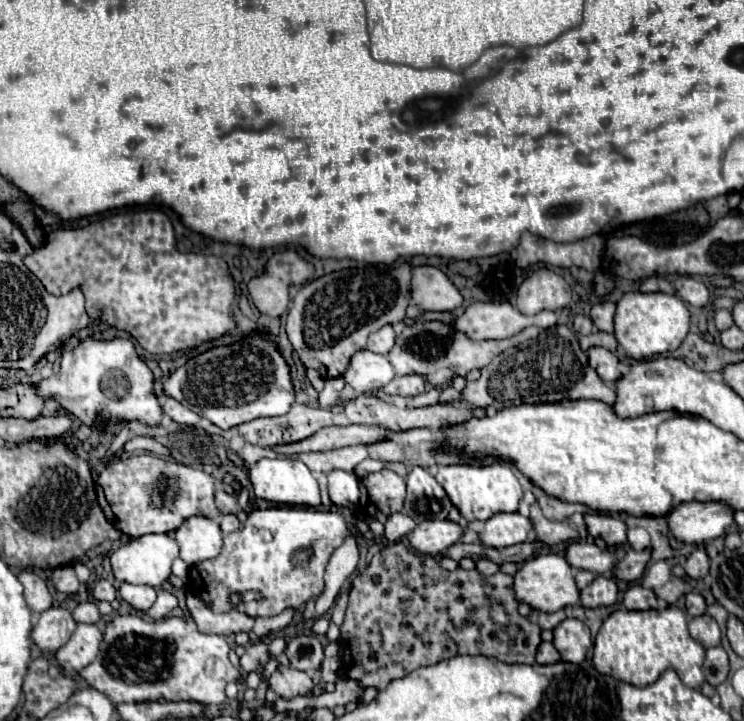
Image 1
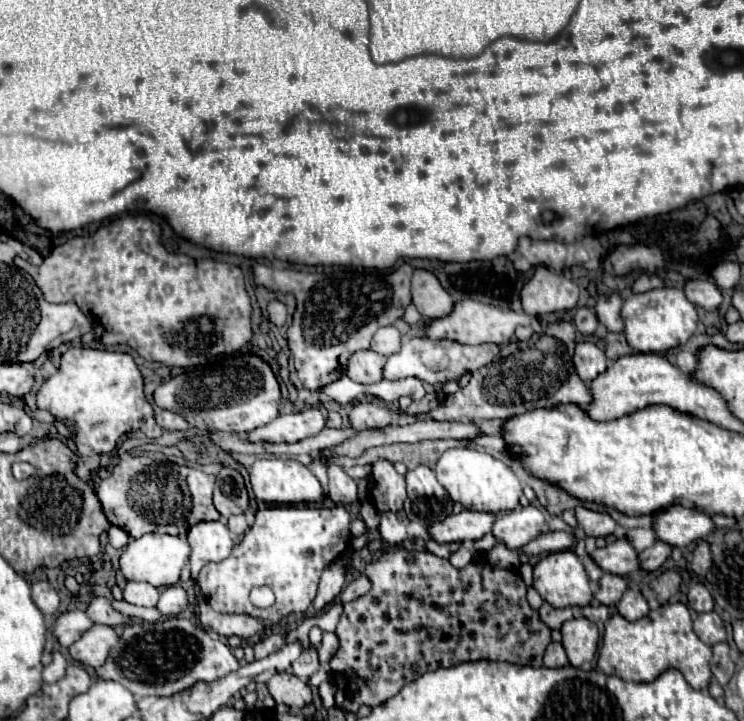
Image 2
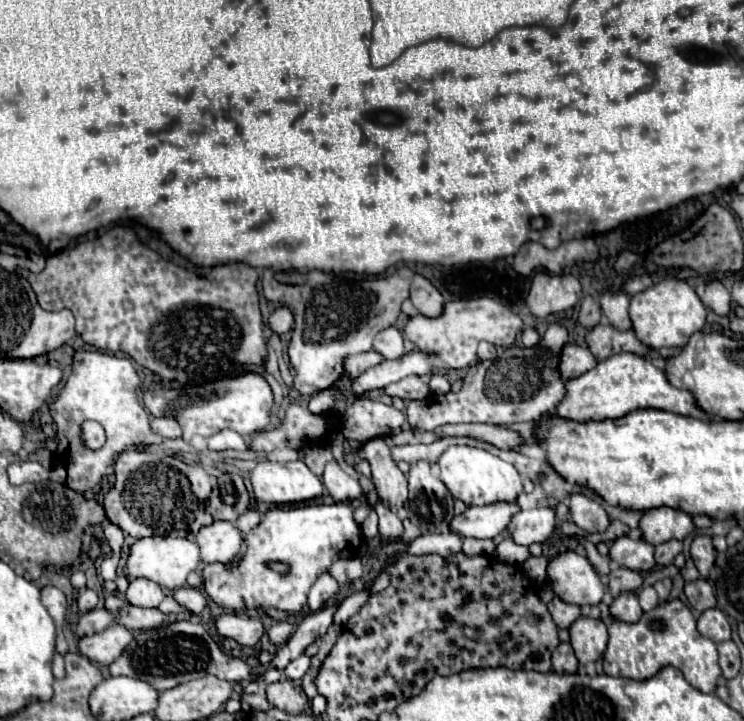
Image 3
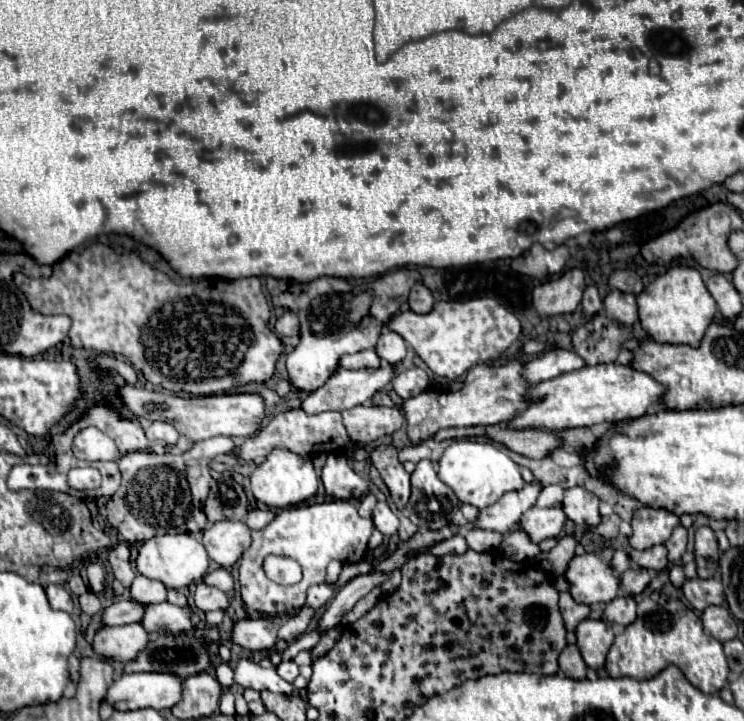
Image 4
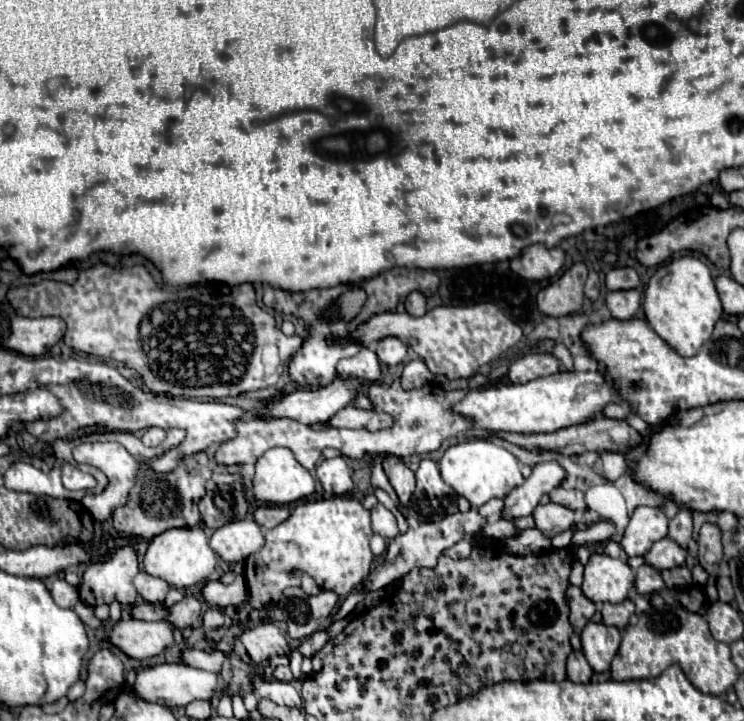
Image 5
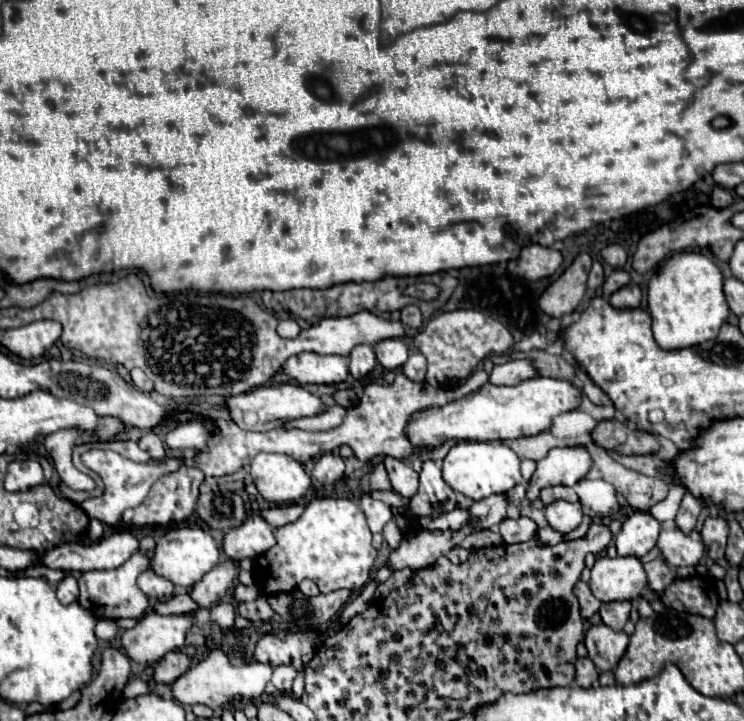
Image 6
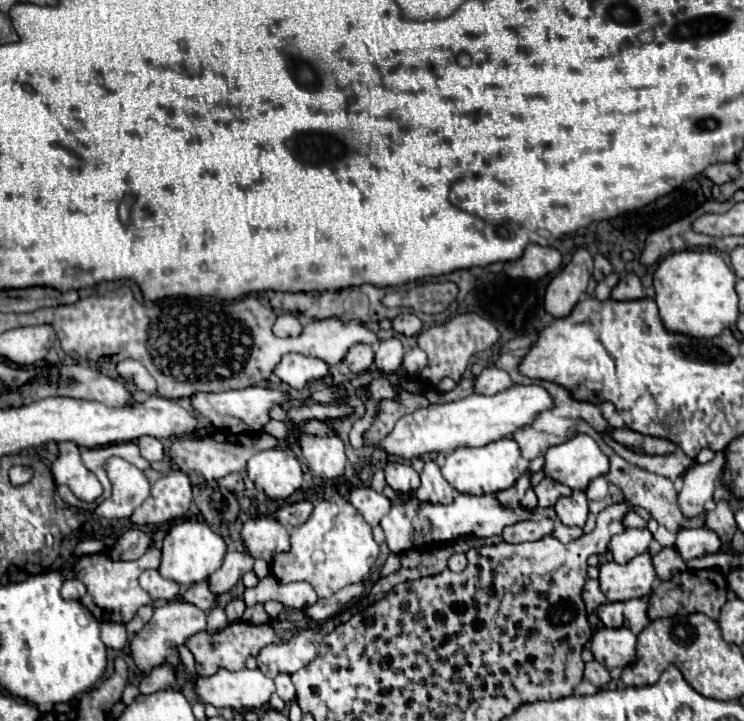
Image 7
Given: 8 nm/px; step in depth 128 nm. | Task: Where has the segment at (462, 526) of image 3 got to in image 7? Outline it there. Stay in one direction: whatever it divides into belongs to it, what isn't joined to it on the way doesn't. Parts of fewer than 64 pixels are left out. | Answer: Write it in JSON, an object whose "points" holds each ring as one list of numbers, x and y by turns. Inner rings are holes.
{"points":[[576,434,574,438,548,448,544,464,546,476,572,490,586,490,588,484,594,478,604,476,608,468,608,456,588,434]]}

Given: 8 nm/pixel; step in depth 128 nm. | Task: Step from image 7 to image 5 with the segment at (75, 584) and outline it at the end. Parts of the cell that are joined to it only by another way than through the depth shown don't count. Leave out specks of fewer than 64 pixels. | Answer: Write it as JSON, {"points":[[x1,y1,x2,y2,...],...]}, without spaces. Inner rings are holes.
{"points":[[62,578,54,580,50,592,52,592,52,598,56,600,56,604,58,604,60,608,74,608,76,602,78,602,78,590,76,590,74,586,70,586,70,584,68,584,66,580,62,580]]}

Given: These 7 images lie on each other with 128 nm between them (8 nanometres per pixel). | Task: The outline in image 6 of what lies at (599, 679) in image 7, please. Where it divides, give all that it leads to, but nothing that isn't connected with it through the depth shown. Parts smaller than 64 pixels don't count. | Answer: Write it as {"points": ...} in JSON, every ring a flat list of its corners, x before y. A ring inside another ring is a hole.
{"points":[[578,658,576,662,576,684,582,688,590,688,594,686,594,682,598,682,600,672,596,670,594,662,590,658]]}

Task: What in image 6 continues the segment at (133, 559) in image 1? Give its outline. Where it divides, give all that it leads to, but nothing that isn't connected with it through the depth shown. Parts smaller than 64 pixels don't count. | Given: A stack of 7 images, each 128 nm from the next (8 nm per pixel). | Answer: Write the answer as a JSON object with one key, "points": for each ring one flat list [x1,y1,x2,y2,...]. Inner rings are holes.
{"points":[[184,525,171,529,158,540,152,558,152,570,158,576,174,582,176,586,192,588,206,572,210,572,218,564,218,560,220,548,216,546,214,538,206,534,200,526]]}

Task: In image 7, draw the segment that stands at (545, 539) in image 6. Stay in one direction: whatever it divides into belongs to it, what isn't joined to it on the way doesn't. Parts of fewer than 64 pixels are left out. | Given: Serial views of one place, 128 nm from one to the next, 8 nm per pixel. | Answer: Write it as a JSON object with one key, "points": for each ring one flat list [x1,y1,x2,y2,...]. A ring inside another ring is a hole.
{"points":[[556,520,556,528,554,528,554,536,560,542,572,542,576,538,580,538,584,534,584,530,580,526,566,526,560,520]]}

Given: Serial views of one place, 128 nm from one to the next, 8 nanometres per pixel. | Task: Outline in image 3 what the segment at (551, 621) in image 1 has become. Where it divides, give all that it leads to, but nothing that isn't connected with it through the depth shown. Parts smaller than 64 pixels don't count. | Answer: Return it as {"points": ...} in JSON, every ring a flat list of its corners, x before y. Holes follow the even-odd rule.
{"points":[[554,598,554,600,548,604,548,610,552,612,552,618,556,620,556,626,558,626,558,628,570,628,572,622,582,616,580,606,568,604,568,602,560,600,560,598]]}

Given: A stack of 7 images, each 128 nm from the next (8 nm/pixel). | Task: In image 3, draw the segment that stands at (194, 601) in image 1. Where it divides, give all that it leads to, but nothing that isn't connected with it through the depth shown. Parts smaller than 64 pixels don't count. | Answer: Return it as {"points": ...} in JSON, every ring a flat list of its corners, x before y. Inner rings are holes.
{"points":[[224,614,216,620,216,628,220,636,234,638,240,646,256,646,260,638,264,636,264,626,260,618,250,616,236,616,236,614]]}

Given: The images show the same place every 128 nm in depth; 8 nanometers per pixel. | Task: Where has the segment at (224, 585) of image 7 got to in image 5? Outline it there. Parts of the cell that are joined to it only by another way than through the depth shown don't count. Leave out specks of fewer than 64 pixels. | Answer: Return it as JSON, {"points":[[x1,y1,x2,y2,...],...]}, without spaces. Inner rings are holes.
{"points":[[184,596,182,602,174,604,168,608,168,612,172,612,172,616,168,616,168,622,180,630,192,626,200,614,202,614,202,600,200,596]]}

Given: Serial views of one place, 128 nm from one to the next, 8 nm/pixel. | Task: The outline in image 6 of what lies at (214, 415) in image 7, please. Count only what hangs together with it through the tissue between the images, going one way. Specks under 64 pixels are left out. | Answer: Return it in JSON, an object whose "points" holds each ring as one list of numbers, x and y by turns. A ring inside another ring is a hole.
{"points":[[278,384,278,386,258,386,246,394,228,396,224,398,224,408,228,410,230,418,242,428,242,430,258,430,268,432,278,426,282,426,288,420,302,418,302,416,316,416,324,410,318,396,310,394,298,384]]}

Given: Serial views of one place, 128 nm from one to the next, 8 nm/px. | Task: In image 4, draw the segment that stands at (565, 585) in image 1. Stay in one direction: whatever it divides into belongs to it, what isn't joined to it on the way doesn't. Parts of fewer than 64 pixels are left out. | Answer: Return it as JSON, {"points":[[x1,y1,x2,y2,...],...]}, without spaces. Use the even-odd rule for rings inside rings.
{"points":[[596,554,574,556,570,568,566,572,572,588,570,594,580,604,596,604,610,602,618,596,620,578,614,574,612,566,598,558]]}

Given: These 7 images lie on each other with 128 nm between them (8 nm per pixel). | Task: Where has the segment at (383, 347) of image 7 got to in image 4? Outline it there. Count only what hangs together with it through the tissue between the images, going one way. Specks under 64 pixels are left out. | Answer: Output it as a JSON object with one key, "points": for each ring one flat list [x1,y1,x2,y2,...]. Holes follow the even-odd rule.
{"points":[[382,332,374,350,382,360,390,364,398,364,406,356,406,342,396,332]]}

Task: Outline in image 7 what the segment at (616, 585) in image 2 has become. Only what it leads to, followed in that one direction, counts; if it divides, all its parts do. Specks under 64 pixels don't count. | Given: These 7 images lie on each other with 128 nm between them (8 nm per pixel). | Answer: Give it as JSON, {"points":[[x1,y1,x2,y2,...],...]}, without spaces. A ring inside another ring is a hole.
{"points":[[674,546,670,548,662,548,654,558,652,558,654,566,656,566,656,574,658,578,668,578,668,576,674,576,676,572,682,572,686,570,686,560,676,552]]}

